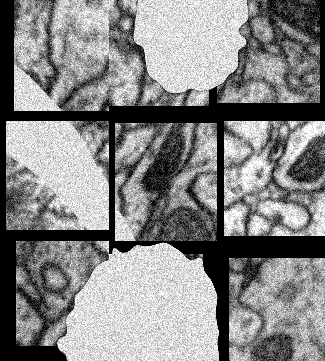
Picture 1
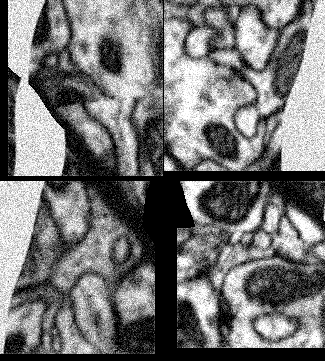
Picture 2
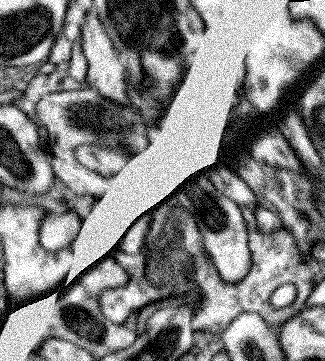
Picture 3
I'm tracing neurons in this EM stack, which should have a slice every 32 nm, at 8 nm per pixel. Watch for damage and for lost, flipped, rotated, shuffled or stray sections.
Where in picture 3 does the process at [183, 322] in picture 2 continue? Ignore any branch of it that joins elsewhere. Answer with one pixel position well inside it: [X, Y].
[10, 140]

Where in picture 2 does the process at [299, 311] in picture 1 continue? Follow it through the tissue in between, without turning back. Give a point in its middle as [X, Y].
[192, 100]

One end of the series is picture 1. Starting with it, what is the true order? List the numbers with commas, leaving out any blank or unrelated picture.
1, 3, 2

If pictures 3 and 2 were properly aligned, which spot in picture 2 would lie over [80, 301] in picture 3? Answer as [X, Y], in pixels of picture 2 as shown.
[219, 121]

